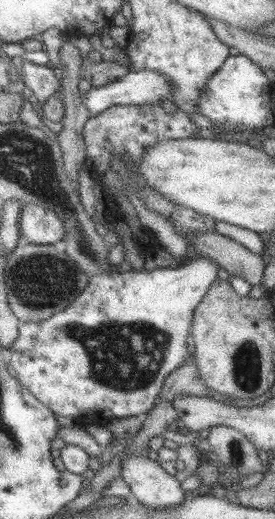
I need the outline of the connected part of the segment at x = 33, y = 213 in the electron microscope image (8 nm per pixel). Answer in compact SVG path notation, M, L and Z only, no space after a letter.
M22 204L18 231L21 242L35 245L54 244L65 233L60 217L37 204Z

